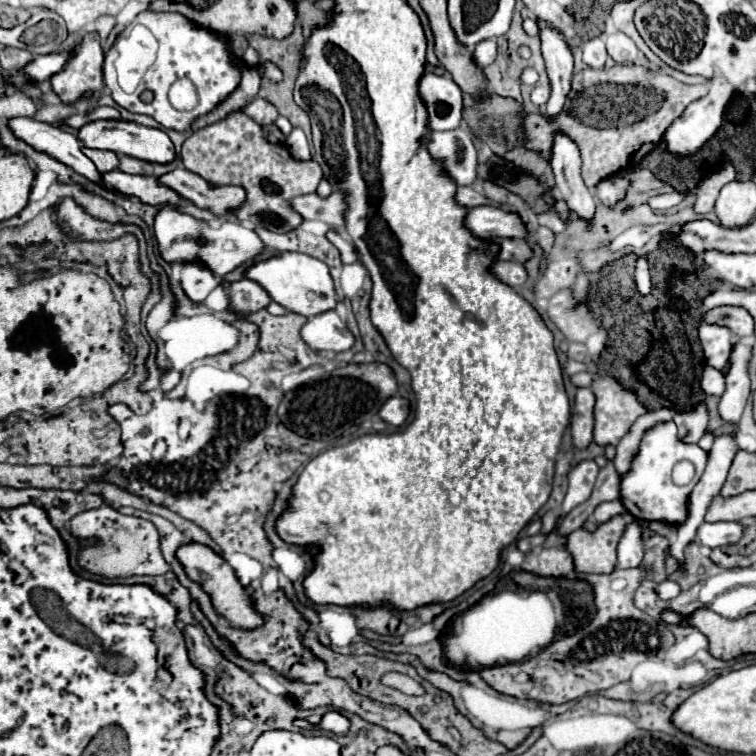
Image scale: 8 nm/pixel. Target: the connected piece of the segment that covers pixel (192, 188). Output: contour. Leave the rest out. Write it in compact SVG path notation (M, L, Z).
M179 166L163 176L157 176L157 180L159 180L159 184L171 188L181 198L193 202L195 206L213 210L217 214L227 214L229 210L233 210L245 202L243 188L239 188L239 186L215 188L215 186L207 184L201 176L185 170L183 166Z

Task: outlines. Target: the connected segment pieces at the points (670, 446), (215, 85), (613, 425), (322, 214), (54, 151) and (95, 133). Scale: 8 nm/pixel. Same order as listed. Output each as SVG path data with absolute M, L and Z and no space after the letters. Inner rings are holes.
M663 422L651 426L639 444L637 454L631 460L631 468L621 476L621 502L625 510L647 522L667 522L667 524L685 524L689 518L689 494L699 482L707 464L707 452L699 448L699 444L683 444L677 436L677 428L673 422ZM689 460L695 466L695 478L687 486L675 486L671 480L671 470L677 462Z
M143 10L135 16L135 20L117 36L115 44L105 52L105 62L103 62L103 82L111 90L113 100L117 106L135 112L135 114L147 114L155 118L163 128L171 128L177 132L189 132L191 124L195 118L211 112L217 108L225 98L229 98L235 88L241 82L243 76L243 62L235 60L235 54L231 50L231 42L197 24L191 24L183 14L179 12L153 12L153 10ZM121 48L135 48L135 54L143 54L143 62L149 62L143 66L143 76L139 86L133 92L125 92L119 82L117 82L117 72L115 72L115 60L119 58ZM179 78L189 78L197 90L199 102L193 110L189 112L179 112L169 104L167 92L169 86L179 80ZM151 90L153 100L149 104L141 102L141 92Z
M613 378L595 380L591 390L597 396L593 440L599 446L615 446L627 434L635 418L639 418L647 410L633 392L623 390L621 384L617 384L617 380Z
M333 192L329 198L319 198L317 194L297 196L293 202L293 208L305 218L305 220L321 220L331 228L341 230L345 226L343 212L345 212L345 200L343 192Z
M13 118L13 120L9 120L9 126L17 138L25 140L35 150L57 158L59 162L71 166L75 172L89 178L91 182L103 184L101 172L81 152L79 140L75 140L75 134L63 132L51 124L43 124L43 122L31 120L31 118Z
M97 120L97 122L89 122L87 126L83 126L77 134L79 140L83 140L83 144L87 148L99 148L99 150L111 150L115 154L127 154L133 158L141 158L147 162L171 162L175 158L173 152L173 144L169 140L169 136L159 130L159 128L145 128L133 122L125 122L125 120Z

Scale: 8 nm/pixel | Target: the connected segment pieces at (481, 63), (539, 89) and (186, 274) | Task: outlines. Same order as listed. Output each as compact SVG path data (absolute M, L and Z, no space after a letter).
M483 40L473 50L473 62L479 68L485 68L487 64L491 64L495 60L495 56L497 56L497 42L495 40Z
M535 86L531 92L531 102L537 106L543 106L549 100L549 94L551 94L549 86Z
M181 264L181 284L193 302L203 302L219 282L221 280L217 280L213 272L207 272L203 264Z

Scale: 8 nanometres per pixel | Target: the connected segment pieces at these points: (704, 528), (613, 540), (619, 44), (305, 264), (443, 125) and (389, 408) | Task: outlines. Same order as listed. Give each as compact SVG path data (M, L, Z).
M705 522L697 530L697 538L709 548L721 548L737 544L743 538L743 530L741 522Z
M629 514L613 516L609 522L599 524L597 530L587 532L579 528L567 536L567 550L573 556L577 572L595 572L607 574L615 568L617 562L617 542L623 534L623 528L629 522Z
M617 32L617 34L607 36L607 54L617 64L631 64L639 56L639 48L635 46L635 42L629 36Z
M283 252L275 258L257 262L255 266L251 266L245 272L245 276L259 282L269 292L273 302L285 306L289 312L297 312L297 314L307 316L307 318L317 316L321 312L327 312L327 310L333 310L337 306L333 278L329 274L327 264L313 258L313 256L307 256L307 254Z
M427 72L419 82L419 94L427 102L427 108L429 108L429 128L453 130L461 124L461 120L463 120L463 92L447 72L441 76Z
M393 396L389 398L383 408L379 410L379 416L387 422L387 424L393 424L393 426L401 426L407 416L409 416L409 400L403 398L403 396Z

